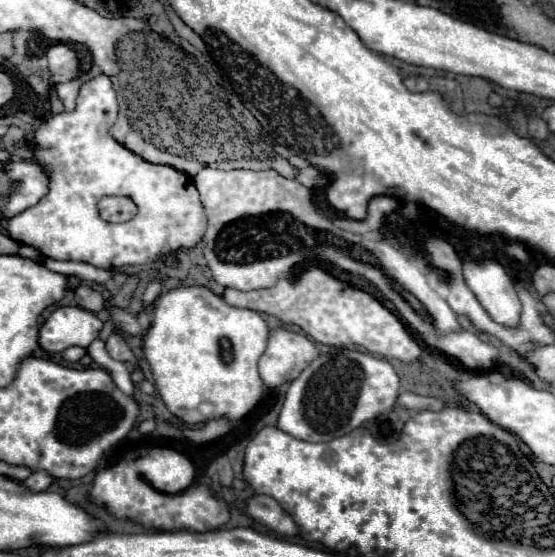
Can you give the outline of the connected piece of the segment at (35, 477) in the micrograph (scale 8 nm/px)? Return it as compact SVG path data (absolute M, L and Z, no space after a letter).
M36 471L24 481L24 485L30 487L32 491L46 491L54 481L56 479L52 479L52 475L48 475L46 471Z

